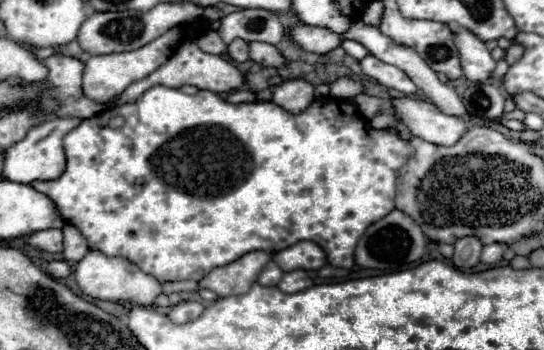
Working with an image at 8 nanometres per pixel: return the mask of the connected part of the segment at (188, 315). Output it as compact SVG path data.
M182 302L182 304L176 304L170 308L168 312L168 318L174 322L174 324L186 324L186 322L192 322L194 318L198 318L204 310L204 304L200 302Z

